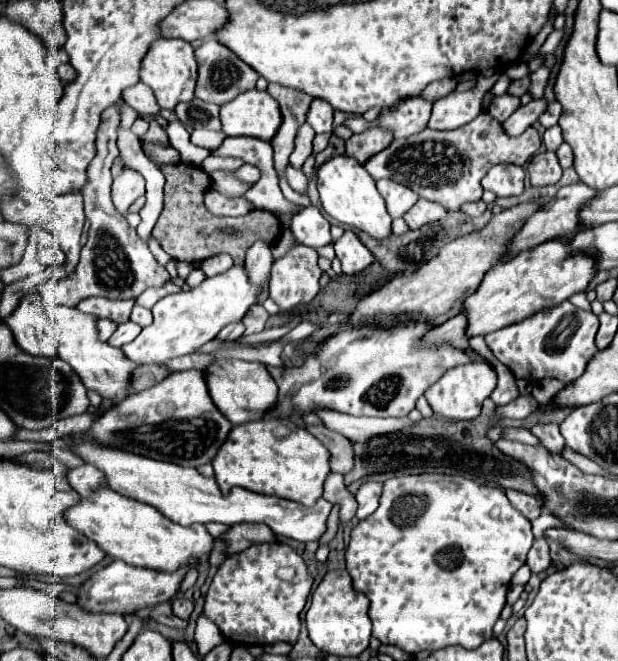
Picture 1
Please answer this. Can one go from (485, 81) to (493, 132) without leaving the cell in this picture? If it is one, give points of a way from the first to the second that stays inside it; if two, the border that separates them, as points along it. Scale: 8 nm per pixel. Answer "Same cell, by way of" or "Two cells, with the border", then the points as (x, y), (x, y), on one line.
Two cells, with the border (427, 129), (450, 131), (460, 129), (461, 127), (464, 127), (466, 124), (469, 124), (483, 110), (482, 102), (485, 91), (488, 91), (490, 89)

